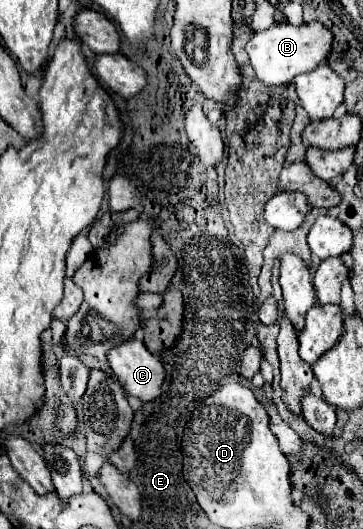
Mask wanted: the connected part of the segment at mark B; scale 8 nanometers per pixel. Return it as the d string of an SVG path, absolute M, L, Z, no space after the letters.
M275 22L265 32L255 32L245 50L251 58L257 78L265 86L279 86L279 84L291 84L297 74L317 68L317 64L321 64L329 56L331 46L333 46L333 34L319 22L303 22L301 26Z

